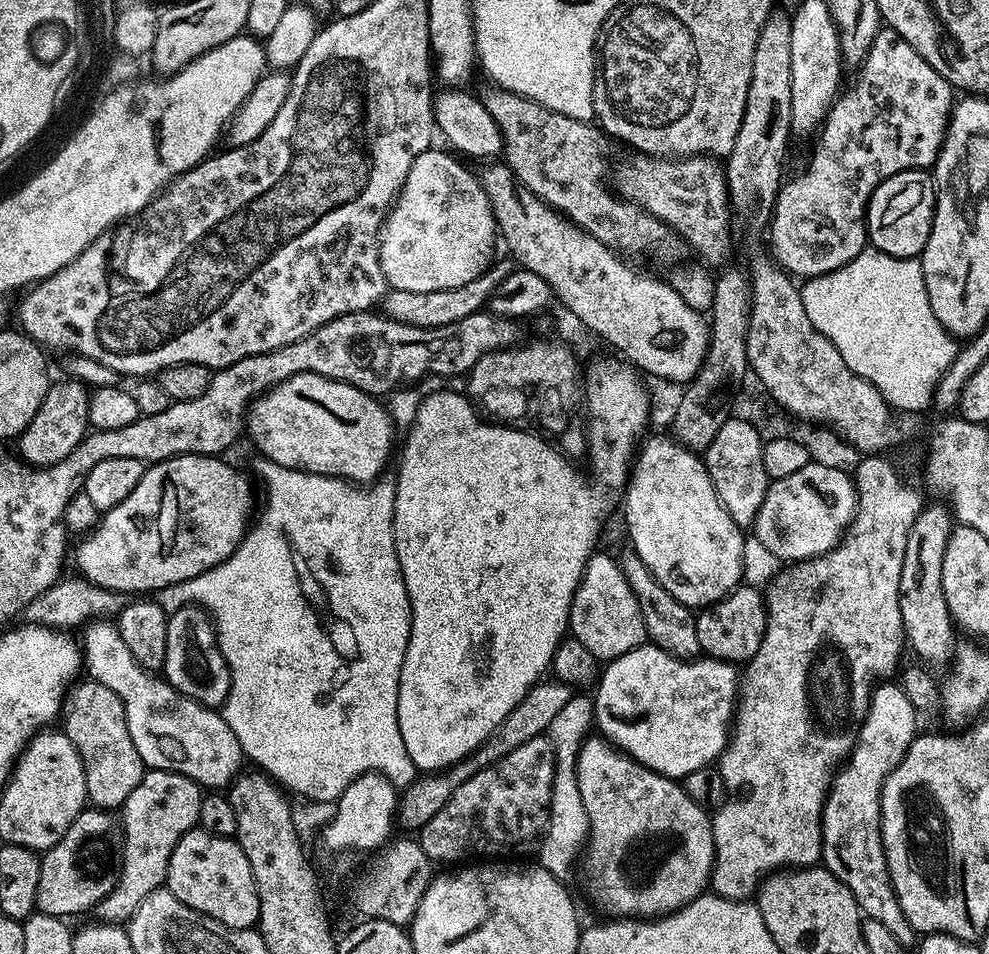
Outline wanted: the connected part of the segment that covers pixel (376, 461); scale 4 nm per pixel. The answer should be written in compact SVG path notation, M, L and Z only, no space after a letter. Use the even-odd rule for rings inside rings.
M296 372L285 380L273 383L251 401L246 412L246 432L252 435L257 450L273 460L273 465L336 476L343 473L340 472L343 468L352 468L356 464L355 479L372 482L383 473L380 471L383 470L384 463L388 460L388 451L392 448L394 427L389 409L385 405L383 408L376 400L379 399L345 380L331 380L317 372Z

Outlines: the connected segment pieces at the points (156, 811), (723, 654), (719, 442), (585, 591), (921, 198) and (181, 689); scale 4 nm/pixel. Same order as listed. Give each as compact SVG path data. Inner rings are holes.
M179 770L173 772L145 771L142 782L127 800L122 808L122 827L124 830L124 854L120 866L120 879L116 881L116 887L110 893L110 904L121 908L124 912L139 913L140 906L152 892L161 887L163 880L167 881L172 867L172 855L178 846L180 839L197 827L200 818L200 801L202 799L201 785L191 776L185 776Z
M737 586L728 595L705 607L696 616L696 633L701 649L709 657L729 662L742 662L756 653L764 637L764 627L768 621L766 600L756 588Z
M725 419L702 456L721 502L741 526L751 525L755 521L770 483L762 462L762 436L756 433L756 428L757 425L750 420Z
M600 555L591 556L584 567L584 577L572 599L570 632L597 661L607 662L641 647L648 636L648 627L644 624L644 608L626 578L621 561Z
M907 168L876 187L868 199L866 240L871 247L907 260L919 257L930 238L932 219L936 213L936 186L933 177L919 168Z
M189 602L169 615L162 672L181 696L209 706L220 706L227 701L232 689L232 671L220 649L216 625L203 607Z

